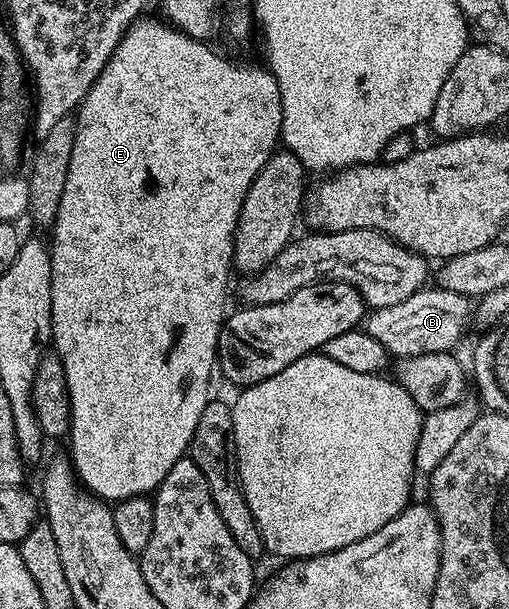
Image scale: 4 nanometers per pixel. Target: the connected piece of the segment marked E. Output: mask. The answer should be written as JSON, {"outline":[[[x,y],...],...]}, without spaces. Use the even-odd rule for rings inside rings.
{"outline":[[[139,17],[131,23],[118,41],[108,64],[104,64],[96,84],[92,84],[76,111],[76,140],[72,144],[72,160],[68,163],[68,180],[64,184],[64,196],[60,196],[60,212],[56,212],[52,227],[54,242],[49,243],[52,260],[50,337],[56,340],[52,350],[64,364],[70,392],[68,457],[79,483],[95,498],[101,498],[107,504],[153,495],[164,476],[172,472],[172,464],[187,457],[200,412],[204,412],[212,400],[210,377],[216,374],[218,337],[227,313],[226,285],[232,275],[234,233],[238,227],[240,208],[254,177],[276,152],[282,132],[282,101],[278,79],[265,65],[237,66],[214,54],[213,48],[206,46],[210,44],[205,41],[188,36],[165,20],[146,17]]]}

